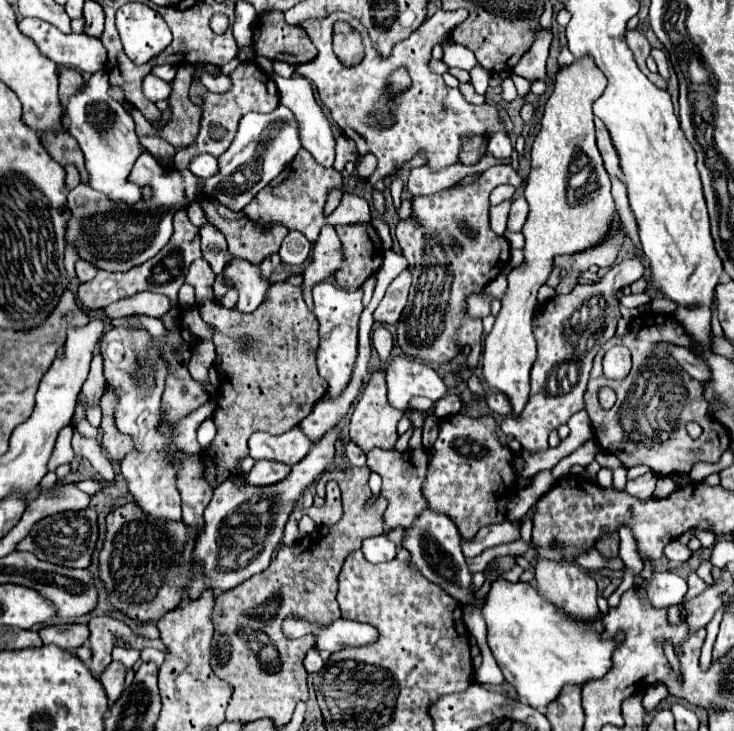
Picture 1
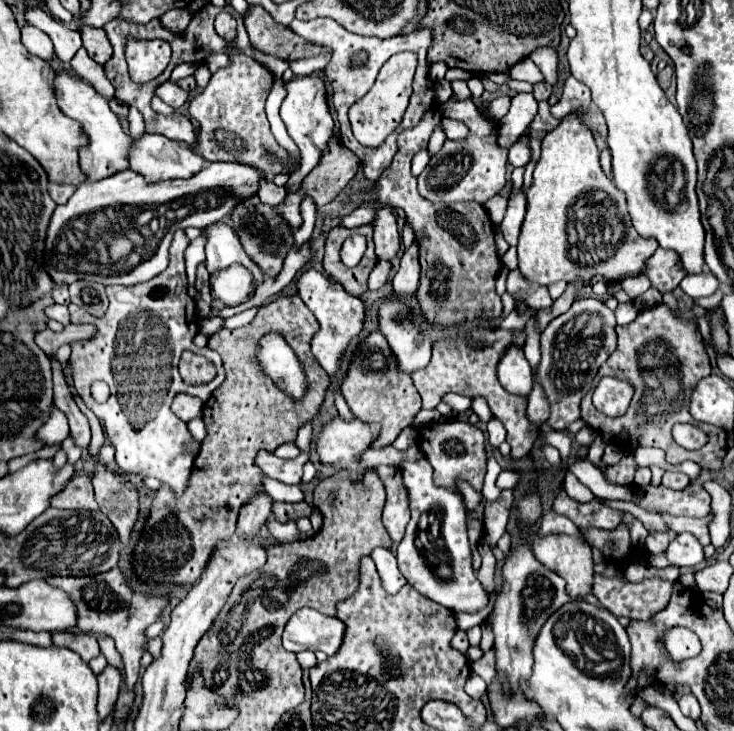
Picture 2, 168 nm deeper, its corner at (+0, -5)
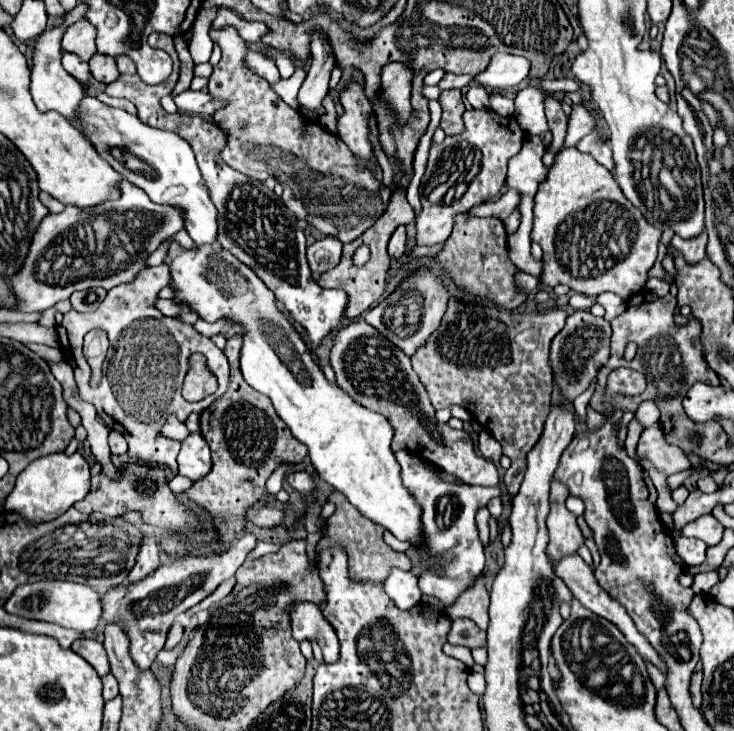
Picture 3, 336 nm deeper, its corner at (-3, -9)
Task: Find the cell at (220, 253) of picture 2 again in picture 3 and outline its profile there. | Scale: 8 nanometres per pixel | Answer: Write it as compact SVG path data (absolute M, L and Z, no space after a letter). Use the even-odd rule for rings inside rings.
M92 96L82 98L76 110L76 122L82 134L96 148L96 152L104 160L108 160L108 164L114 170L118 170L118 174L122 174L134 186L142 188L152 202L174 206L182 212L184 230L190 234L190 238L198 246L216 242L216 208L206 186L202 184L202 174L198 170L194 152L184 138L180 138L174 132L150 128L144 122L140 122L138 116L128 114L120 108L106 106L98 98L92 98ZM130 156L142 160L144 164L140 164L138 170L128 168L126 158Z

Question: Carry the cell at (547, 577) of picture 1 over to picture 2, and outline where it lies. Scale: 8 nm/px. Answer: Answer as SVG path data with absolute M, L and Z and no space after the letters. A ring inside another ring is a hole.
M567 534L545 536L535 538L533 554L547 570L565 578L571 602L581 602L591 592L595 564L589 544Z

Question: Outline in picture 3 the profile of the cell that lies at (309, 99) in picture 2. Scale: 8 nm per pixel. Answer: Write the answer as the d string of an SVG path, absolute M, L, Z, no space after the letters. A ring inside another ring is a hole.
M314 32L310 38L310 46L312 46L312 50L310 50L312 62L308 68L308 76L300 88L298 102L300 102L300 106L306 108L306 110L302 110L306 120L318 122L318 118L314 114L310 114L308 110L322 106L322 98L328 94L328 80L330 80L330 72L336 66L336 58L332 54L330 40L326 38L324 32Z

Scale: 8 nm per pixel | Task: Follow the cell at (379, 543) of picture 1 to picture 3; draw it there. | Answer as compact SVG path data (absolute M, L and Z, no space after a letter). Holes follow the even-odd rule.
M392 570L392 574L384 582L386 594L394 600L400 610L410 610L422 600L422 592L418 588L418 578L412 572Z

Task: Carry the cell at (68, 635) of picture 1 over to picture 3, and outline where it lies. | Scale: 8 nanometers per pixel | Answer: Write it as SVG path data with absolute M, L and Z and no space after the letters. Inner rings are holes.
M84 638L82 642L74 642L72 644L72 650L76 654L80 654L86 662L92 664L92 668L100 674L100 676L106 676L110 672L110 664L106 660L106 650L104 646L98 642L98 640L92 640L92 638Z

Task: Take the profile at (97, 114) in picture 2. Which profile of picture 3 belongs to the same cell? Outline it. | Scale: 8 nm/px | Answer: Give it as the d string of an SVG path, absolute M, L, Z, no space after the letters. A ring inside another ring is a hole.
M52 28L52 30L44 30L34 46L32 46L32 66L30 66L30 94L34 98L34 104L40 112L58 112L62 114L64 118L68 120L74 120L76 124L76 118L74 118L74 112L76 112L76 106L80 104L80 100L84 98L84 88L80 86L80 82L76 82L60 64L60 58L62 58L62 50L60 50L60 40L62 40L62 34L66 32L66 28Z

